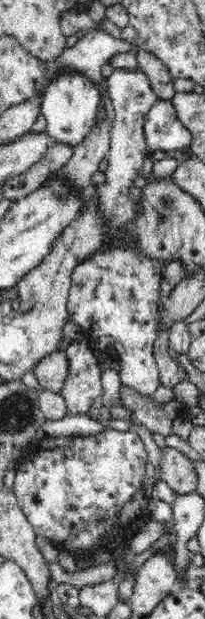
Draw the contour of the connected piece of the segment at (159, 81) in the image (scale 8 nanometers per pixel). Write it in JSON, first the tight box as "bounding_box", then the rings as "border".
{"bounding_box":[136,49,176,100],"border":[[[143,49],[137,50],[136,59],[138,68],[147,76],[158,98],[171,100],[176,93],[173,88],[175,78],[170,75],[167,66],[157,59],[156,56]]]}

